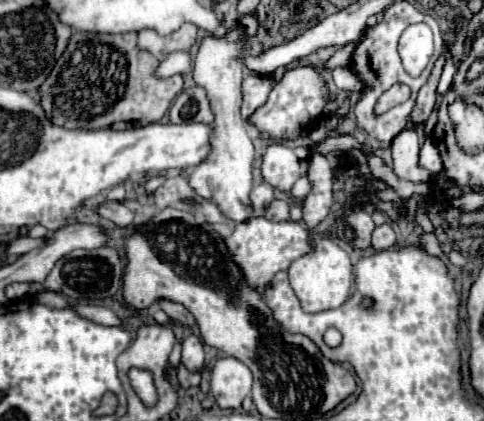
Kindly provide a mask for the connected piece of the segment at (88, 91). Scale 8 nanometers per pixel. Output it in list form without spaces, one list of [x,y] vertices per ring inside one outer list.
[[[76,31],[72,35],[64,55],[56,61],[54,71],[40,85],[42,107],[56,125],[68,127],[68,129],[100,129],[100,127],[132,129],[132,127],[156,123],[166,115],[166,111],[170,109],[170,105],[182,91],[182,77],[174,75],[170,79],[156,79],[154,77],[156,65],[158,65],[156,57],[152,57],[148,51],[140,51],[136,47],[136,33],[108,35],[108,33]]]

